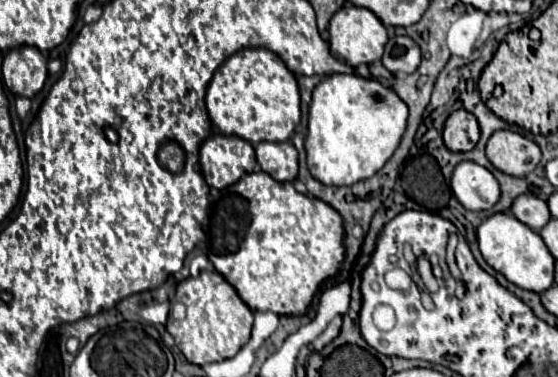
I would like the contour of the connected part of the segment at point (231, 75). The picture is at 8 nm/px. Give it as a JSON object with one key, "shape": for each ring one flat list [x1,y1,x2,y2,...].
{"shape":[[245,48,237,54,229,56,213,74,213,80,209,84,207,96,205,96,207,112,211,122,223,132,239,136,251,144,259,144,263,140,269,142,285,142,291,138,295,126,299,124,299,88,295,76,289,72,289,68,283,64,283,60,273,54,267,48]]}

